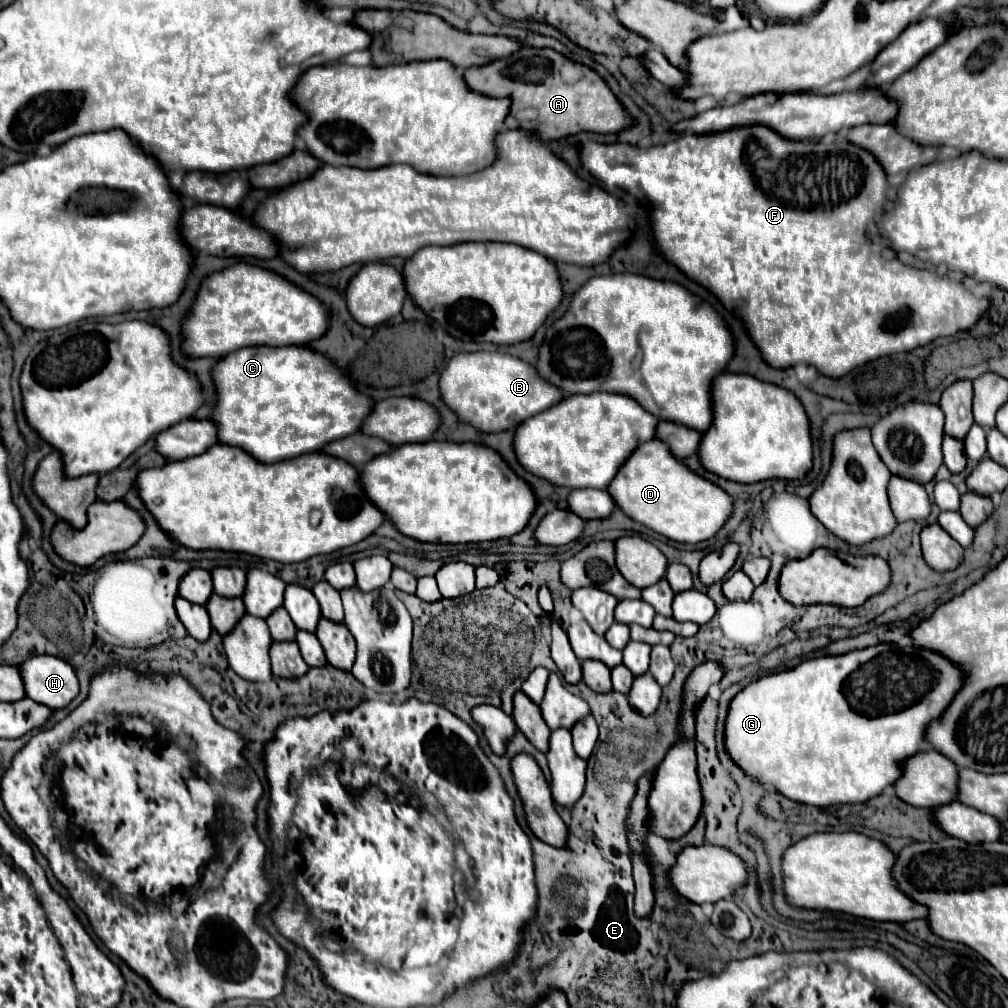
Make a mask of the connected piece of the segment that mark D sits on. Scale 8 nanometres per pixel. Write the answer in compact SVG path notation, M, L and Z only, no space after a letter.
M657 440L637 446L607 490L629 518L657 534L685 544L697 544L713 538L733 514L731 494L695 474L687 464L675 458L665 442Z

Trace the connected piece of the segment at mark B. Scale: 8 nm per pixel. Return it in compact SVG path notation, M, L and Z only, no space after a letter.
M465 352L453 356L441 374L439 388L447 406L481 432L511 430L525 422L525 418L565 398L565 392L557 390L557 386L549 386L545 378L541 380L541 374L537 374L531 364L501 352Z

